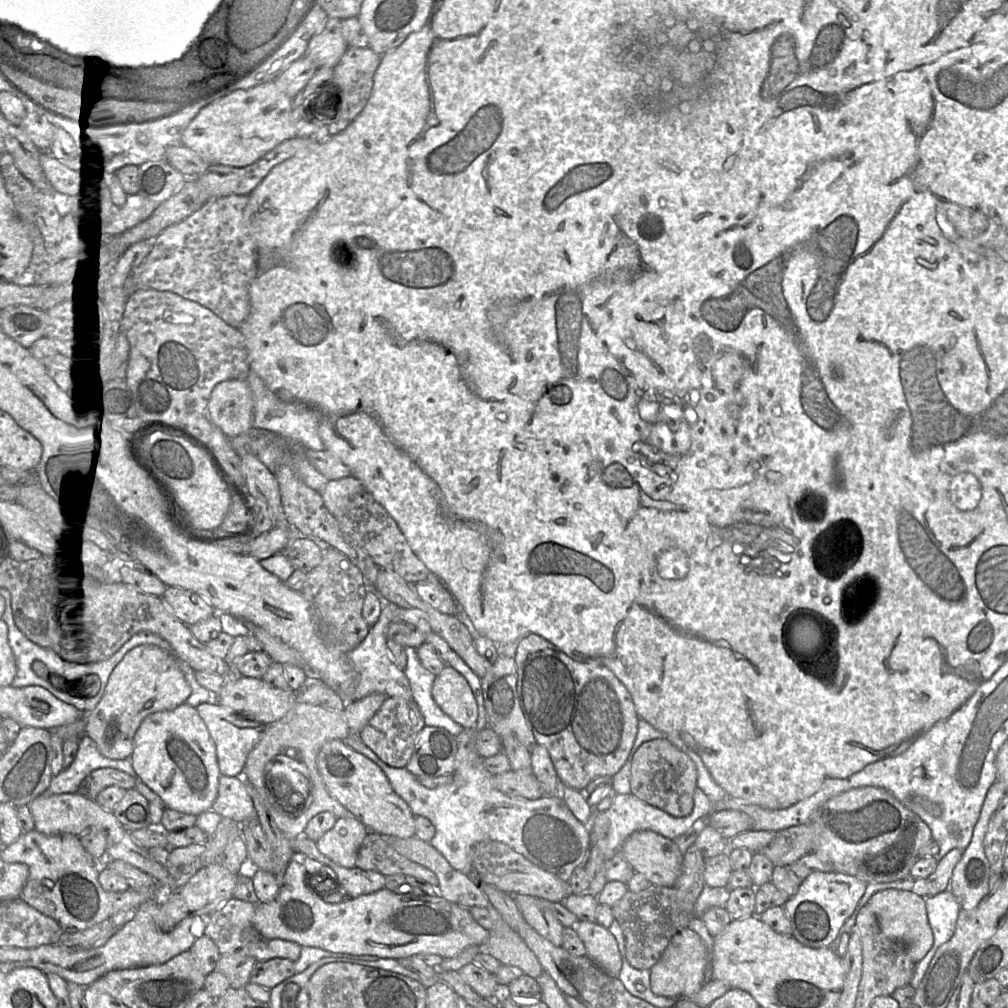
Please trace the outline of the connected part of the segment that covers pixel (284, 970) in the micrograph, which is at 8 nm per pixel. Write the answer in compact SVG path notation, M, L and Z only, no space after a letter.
M272 958L255 964L249 982L272 989L294 974L295 962L284 958Z

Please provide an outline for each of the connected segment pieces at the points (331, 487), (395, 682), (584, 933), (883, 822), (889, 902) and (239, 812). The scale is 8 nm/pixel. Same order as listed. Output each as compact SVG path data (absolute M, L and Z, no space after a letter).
M349 476L328 481L321 493L324 504L334 516L341 515L351 498L366 491L363 483L356 477Z
M383 601L379 620L369 628L368 635L361 644L347 653L358 676L352 700L359 700L374 693L381 693L387 697L413 699L407 676L396 666L387 648L387 627L397 614L399 614L399 606L389 601Z
M577 921L572 926L586 949L586 956L607 975L619 978L622 955L609 929L596 922Z
M858 787L827 800L813 814L809 824L813 830L813 853L831 862L833 872L860 878L867 883L887 883L905 879L919 859L919 850L932 840L929 826L904 806L889 791L879 787Z
M887 889L875 893L866 904L876 915L883 934L902 943L915 964L924 958L934 941L925 902L926 898L914 894L912 891Z
M220 776L217 797L211 809L222 817L237 822L257 818L252 798L247 791L247 783L236 776Z

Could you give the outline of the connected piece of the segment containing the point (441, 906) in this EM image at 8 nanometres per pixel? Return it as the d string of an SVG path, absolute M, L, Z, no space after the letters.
M295 857L281 878L276 897L270 902L256 904L253 924L261 935L269 939L284 939L296 942L302 947L317 947L337 953L369 954L393 959L416 954L436 954L443 958L452 958L469 946L483 944L489 936L489 931L475 921L470 909L450 902L442 896L394 892L386 887L356 898L344 898L340 903L325 902L322 895L312 885L308 885L306 869L300 857Z

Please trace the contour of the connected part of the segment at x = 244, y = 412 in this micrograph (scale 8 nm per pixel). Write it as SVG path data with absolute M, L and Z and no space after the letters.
M226 380L212 390L207 417L228 438L253 427L254 402L247 380Z

